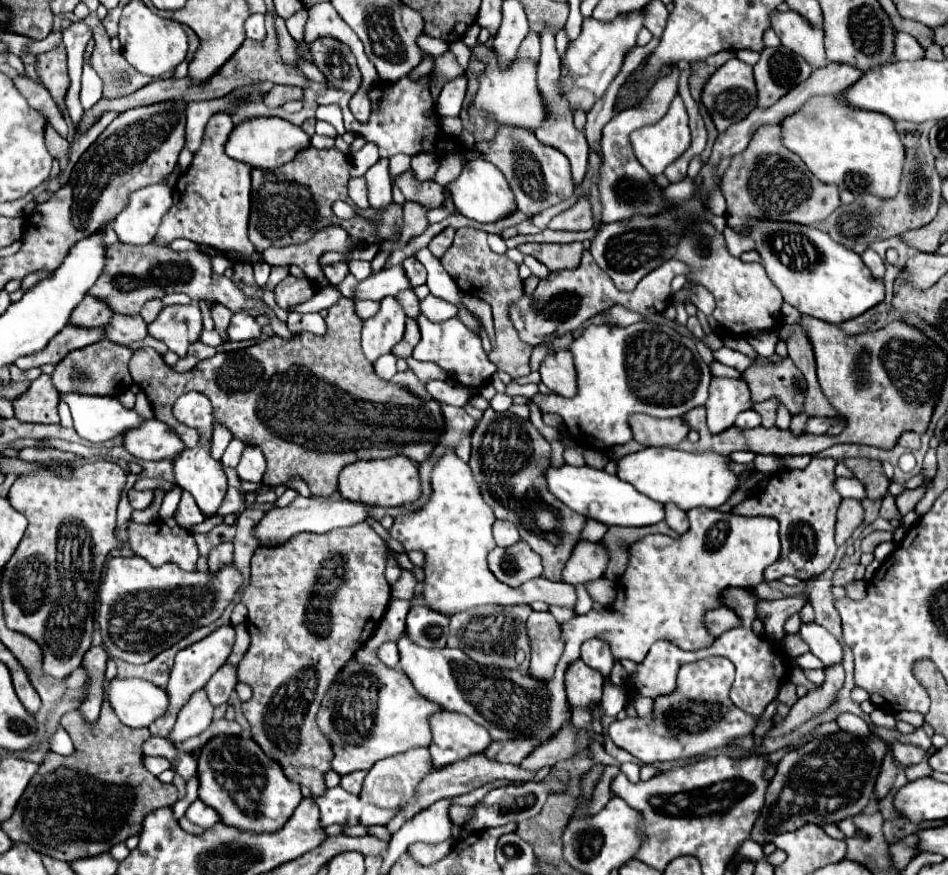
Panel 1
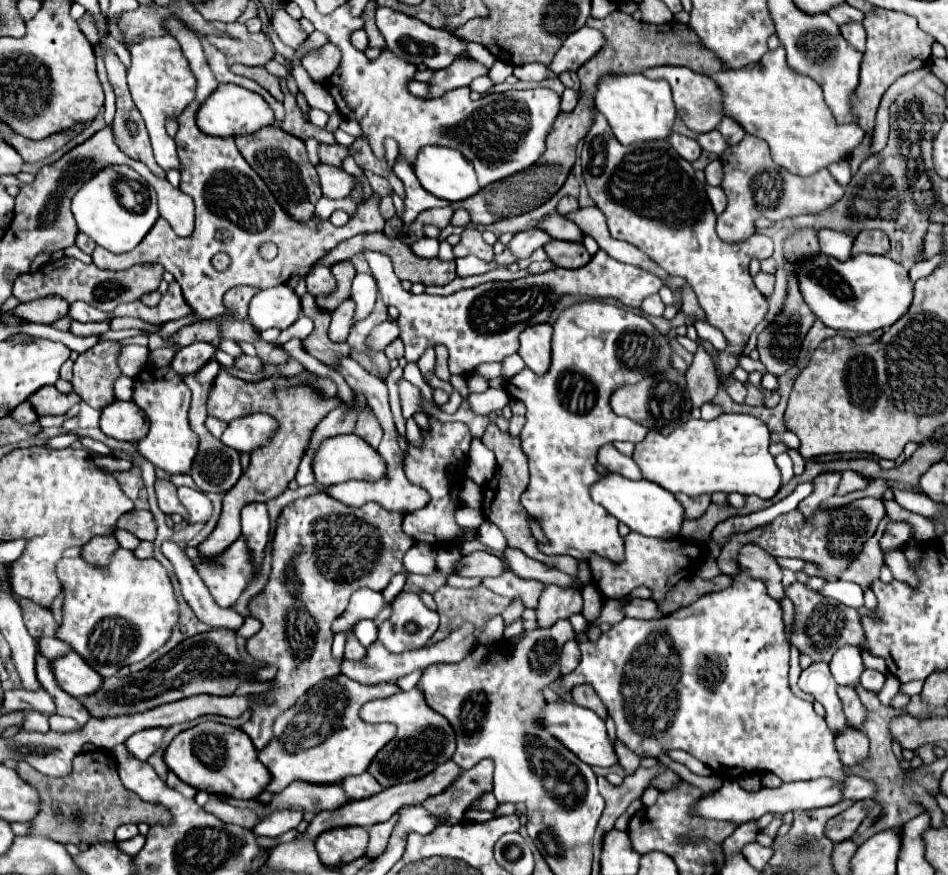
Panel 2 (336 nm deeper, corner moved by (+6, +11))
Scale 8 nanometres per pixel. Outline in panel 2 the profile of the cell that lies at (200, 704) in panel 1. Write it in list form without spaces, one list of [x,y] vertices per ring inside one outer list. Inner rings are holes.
[[[144,728],[132,734],[124,744],[138,760],[148,760],[160,748],[164,734],[166,728]]]

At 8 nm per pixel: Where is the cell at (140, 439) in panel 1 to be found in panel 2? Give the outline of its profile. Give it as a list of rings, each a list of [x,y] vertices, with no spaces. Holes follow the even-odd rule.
[[[114,400],[102,410],[100,430],[122,442],[138,442],[148,434],[148,420],[144,420],[144,414],[136,408],[136,402]]]

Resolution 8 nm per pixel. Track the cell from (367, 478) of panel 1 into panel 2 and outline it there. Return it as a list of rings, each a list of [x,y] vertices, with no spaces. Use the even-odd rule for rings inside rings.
[[[356,434],[326,438],[314,456],[312,468],[316,474],[316,482],[320,482],[322,486],[332,486],[348,480],[380,480],[386,472],[384,458],[378,454],[378,450],[366,444],[366,440]]]

